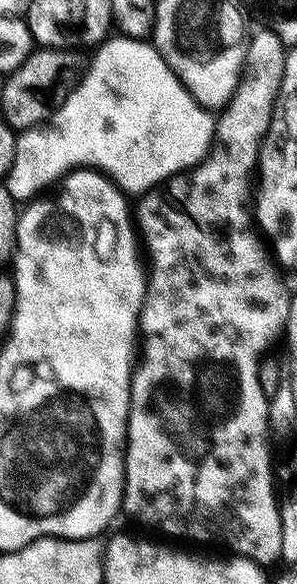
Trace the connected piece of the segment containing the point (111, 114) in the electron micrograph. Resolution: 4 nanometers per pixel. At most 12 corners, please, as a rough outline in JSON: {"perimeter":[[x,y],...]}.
{"perimeter":[[114,35],[58,106],[59,171],[141,195],[200,161],[211,114]]}

